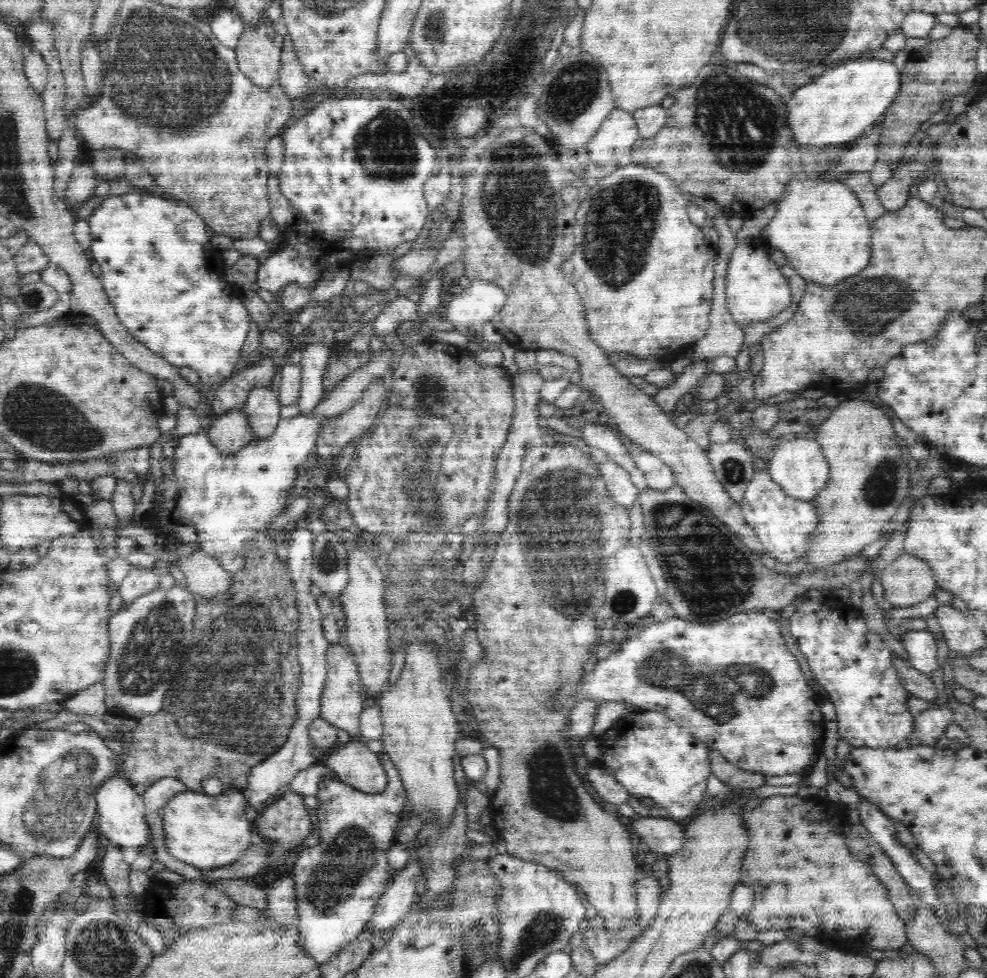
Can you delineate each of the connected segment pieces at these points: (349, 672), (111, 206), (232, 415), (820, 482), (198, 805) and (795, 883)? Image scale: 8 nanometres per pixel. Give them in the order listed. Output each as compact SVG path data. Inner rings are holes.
M339 642L329 646L326 652L328 672L321 696L320 714L322 719L328 721L336 729L346 730L351 738L358 736L360 716L368 704L364 695L360 696L361 677L354 660L355 656L347 652Z
M138 189L126 194L108 197L90 214L87 220L92 231L92 246L89 248L93 254L93 259L100 264L102 270L100 279L102 281L104 292L108 295L109 301L114 305L115 313L120 322L129 330L129 333L145 344L152 352L160 355L164 360L177 367L187 366L193 368L200 375L200 385L205 390L210 390L217 384L231 376L232 370L239 367L240 349L243 347L246 334L250 330L251 318L247 308L238 297L232 296L232 288L222 279L222 271L226 268L220 253L212 240L206 236L207 224L203 218L184 201L171 201L159 194L148 194L146 191Z
M241 410L219 415L205 431L214 447L226 454L234 454L254 440L247 414Z
M796 435L786 437L773 450L768 461L768 474L778 486L792 498L812 500L829 479L829 464L823 449L813 436Z
M186 789L175 794L163 808L163 831L169 854L183 864L211 869L233 864L256 841L248 818L243 791L224 789L219 795L207 795Z
M797 794L750 798L744 804L742 814L749 845L740 867L739 882L752 887L755 894L768 894L755 898L752 910L746 914L746 920L758 930L791 927L792 935L860 940L864 946L885 951L900 951L900 948L907 946L906 921L896 914L888 898L889 890L869 864L851 856L844 843L845 810L840 804L819 796L804 798Z

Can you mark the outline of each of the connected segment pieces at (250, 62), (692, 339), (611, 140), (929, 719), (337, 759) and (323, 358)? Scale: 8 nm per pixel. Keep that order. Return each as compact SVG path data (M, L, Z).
M256 22L240 34L235 53L239 69L256 85L270 88L278 80L281 48L274 45L266 23Z
M628 164L598 180L576 210L574 265L569 279L585 306L589 336L608 353L625 352L666 366L685 346L694 345L710 328L714 266L718 253L687 213L688 195L666 174L644 164Z
M615 109L607 116L599 132L585 147L590 152L590 158L594 158L596 154L600 154L606 148L618 148L618 150L630 148L638 138L640 138L640 134L633 114Z
M930 704L929 708L915 718L914 732L918 742L928 746L942 745L944 730L953 723L950 706L939 707Z
M351 740L338 744L323 758L323 764L331 768L343 783L349 784L362 792L382 792L387 785L387 774L379 761L379 757L368 749L366 742Z
M314 345L294 356L301 366L301 389L297 400L298 414L310 416L323 398L323 377L329 361L327 346Z

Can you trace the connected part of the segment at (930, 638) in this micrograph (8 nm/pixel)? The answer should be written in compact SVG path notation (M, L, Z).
M928 629L909 630L901 639L906 650L904 657L912 668L929 676L934 670L938 670L937 641L932 632Z

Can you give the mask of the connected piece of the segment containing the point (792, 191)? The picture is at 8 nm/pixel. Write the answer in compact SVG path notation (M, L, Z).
M800 174L789 182L786 192L778 199L774 217L764 226L758 242L767 248L780 249L788 258L790 266L794 267L806 282L831 287L841 280L857 275L869 263L872 256L872 240L870 240L872 230L862 203L854 194L850 183L843 178L836 181L816 180L807 174Z

